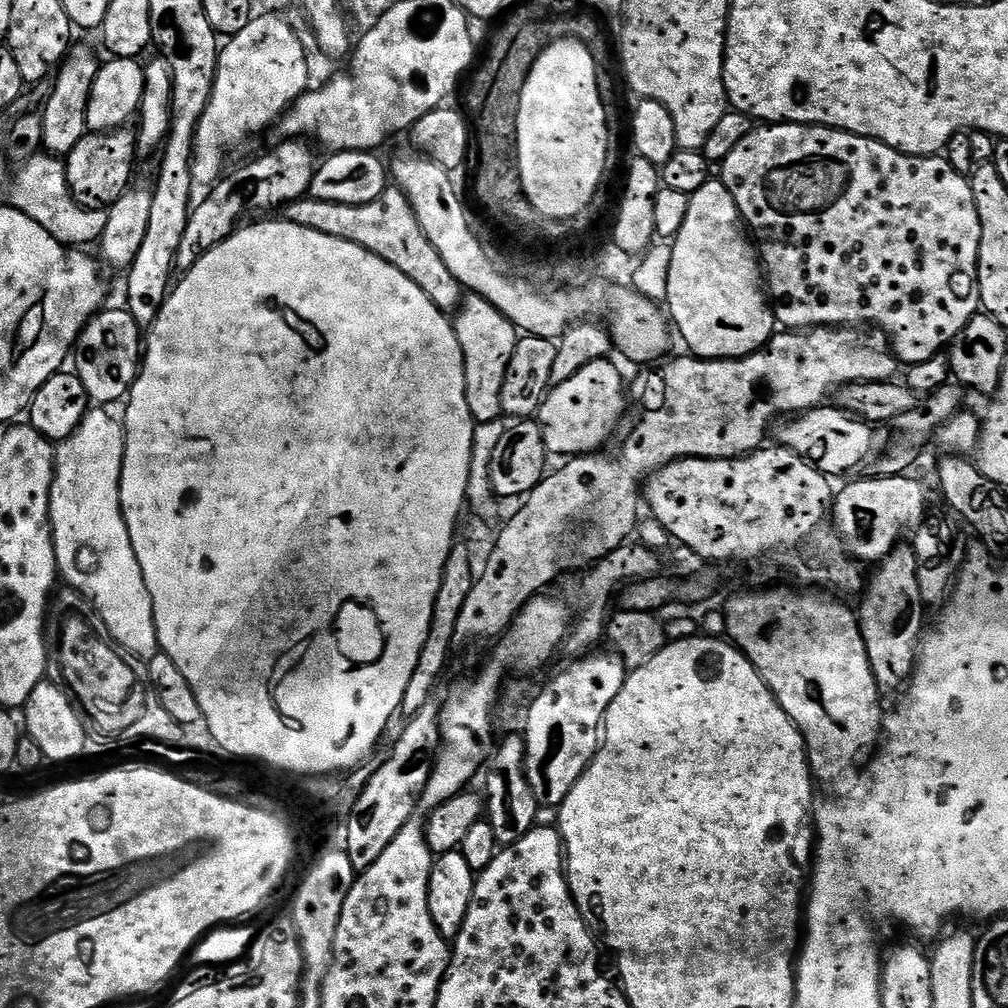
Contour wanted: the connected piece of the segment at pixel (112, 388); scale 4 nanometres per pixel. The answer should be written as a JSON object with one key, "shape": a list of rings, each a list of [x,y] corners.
{"shape":[[[100,319],[89,320],[88,327],[80,333],[74,349],[74,372],[82,386],[86,386],[89,401],[100,406],[112,406],[108,404],[115,400],[123,401],[132,390],[132,384],[142,367],[142,344],[132,337],[134,328],[131,323],[115,324],[112,320]]]}

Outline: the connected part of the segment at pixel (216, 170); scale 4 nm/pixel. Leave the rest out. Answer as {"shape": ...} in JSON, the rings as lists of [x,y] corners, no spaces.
{"shape":[[[272,12],[266,13],[265,16],[253,15],[252,21],[243,30],[238,30],[238,34],[234,34],[221,47],[211,100],[207,104],[195,132],[193,181],[197,185],[212,186],[216,184],[225,171],[224,164],[231,152],[235,148],[242,147],[255,132],[266,131],[272,123],[273,127],[295,104],[297,98],[309,91],[309,88],[308,56],[304,53],[304,44],[300,41],[299,34],[282,17],[275,16]]]}

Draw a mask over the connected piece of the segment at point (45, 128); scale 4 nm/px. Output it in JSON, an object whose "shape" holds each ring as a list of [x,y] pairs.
{"shape":[[[73,47],[68,55],[64,57],[58,71],[55,73],[54,81],[56,85],[52,88],[52,93],[48,96],[48,101],[44,104],[42,111],[42,138],[44,139],[43,151],[57,158],[66,158],[82,142],[84,136],[89,135],[88,123],[86,122],[86,106],[90,102],[90,90],[94,86],[94,78],[100,72],[101,61],[96,60],[96,56],[88,48]]]}

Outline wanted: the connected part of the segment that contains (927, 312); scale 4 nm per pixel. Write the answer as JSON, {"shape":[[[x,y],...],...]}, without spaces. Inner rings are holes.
{"shape":[[[768,124],[767,126],[757,127],[749,136],[742,138],[742,142],[738,142],[738,146],[734,146],[734,150],[730,154],[726,154],[726,158],[719,165],[718,171],[720,171],[718,172],[719,179],[724,181],[726,190],[730,190],[730,194],[738,206],[740,219],[750,229],[751,235],[758,245],[758,255],[762,265],[762,272],[766,277],[766,291],[771,303],[774,305],[774,315],[777,325],[783,326],[788,330],[820,330],[825,326],[875,326],[879,331],[890,337],[891,343],[894,345],[894,355],[897,361],[901,365],[911,366],[926,363],[927,360],[939,357],[959,337],[960,331],[972,321],[972,317],[981,311],[978,270],[980,269],[982,222],[978,218],[978,206],[974,206],[974,190],[972,189],[971,179],[958,174],[958,170],[954,170],[954,166],[950,166],[950,162],[943,155],[907,156],[877,140],[871,140],[858,134],[843,132],[837,128],[823,128],[821,124]]]}

